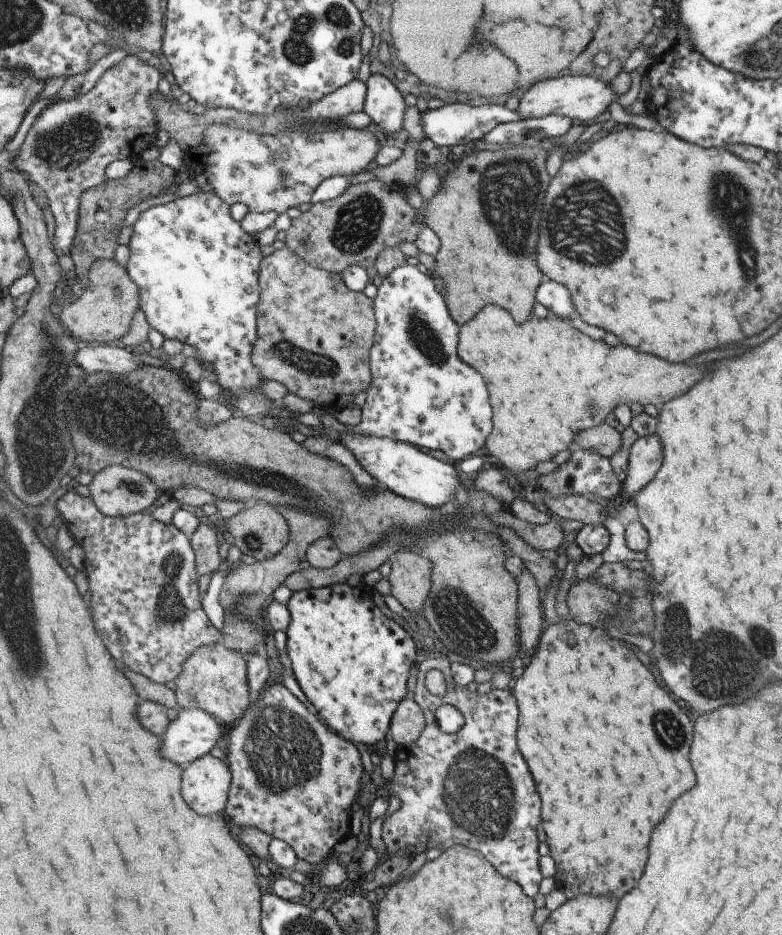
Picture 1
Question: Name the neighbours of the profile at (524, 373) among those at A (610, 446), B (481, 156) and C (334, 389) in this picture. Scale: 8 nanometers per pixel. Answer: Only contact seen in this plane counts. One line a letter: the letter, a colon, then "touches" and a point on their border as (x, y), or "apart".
A: touches (584, 430)
B: touches (502, 309)
C: apart

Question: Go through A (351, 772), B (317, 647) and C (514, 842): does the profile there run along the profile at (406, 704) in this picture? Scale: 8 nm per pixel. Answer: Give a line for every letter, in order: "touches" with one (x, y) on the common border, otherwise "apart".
A: apart
B: touches (391, 714)
C: touches (422, 725)

